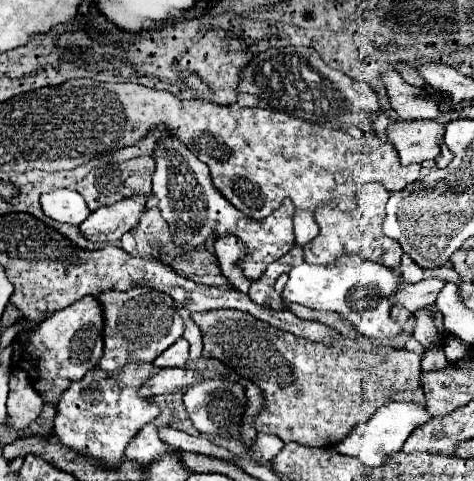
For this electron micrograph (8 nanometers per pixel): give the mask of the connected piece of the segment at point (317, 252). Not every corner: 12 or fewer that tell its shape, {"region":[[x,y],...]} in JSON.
{"region":[[367,183],[355,211],[321,207],[305,261],[357,253],[395,269],[403,249],[383,233],[387,199]]}

